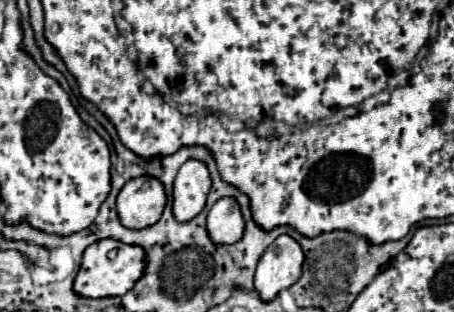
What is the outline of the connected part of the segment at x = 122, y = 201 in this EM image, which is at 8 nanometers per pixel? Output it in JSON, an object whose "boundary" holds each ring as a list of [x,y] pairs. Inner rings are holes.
{"boundary":[[[139,176],[129,180],[117,196],[117,212],[127,228],[147,228],[155,224],[167,204],[167,194],[157,178]]]}

